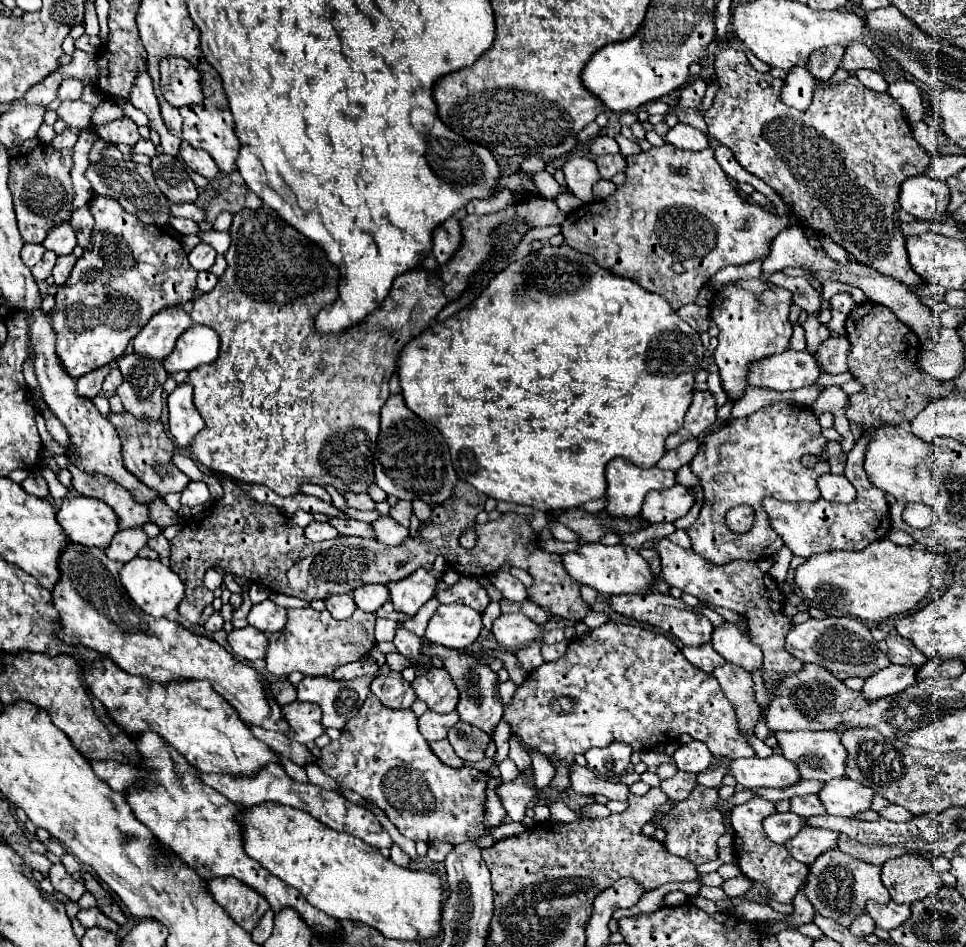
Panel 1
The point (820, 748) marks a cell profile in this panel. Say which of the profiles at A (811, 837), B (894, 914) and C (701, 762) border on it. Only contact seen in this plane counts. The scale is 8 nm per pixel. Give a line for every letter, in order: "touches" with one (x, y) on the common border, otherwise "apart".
A: apart
B: apart
C: apart

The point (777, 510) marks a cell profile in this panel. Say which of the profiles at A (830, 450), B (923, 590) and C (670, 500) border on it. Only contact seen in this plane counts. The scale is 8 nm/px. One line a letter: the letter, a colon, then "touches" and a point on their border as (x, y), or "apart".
A: touches (845, 464)
B: touches (844, 549)
C: apart

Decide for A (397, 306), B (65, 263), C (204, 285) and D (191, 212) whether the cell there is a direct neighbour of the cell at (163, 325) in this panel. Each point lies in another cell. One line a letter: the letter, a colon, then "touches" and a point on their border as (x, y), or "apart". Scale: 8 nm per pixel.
A: touches (190, 315)
B: apart
C: apart
D: apart

